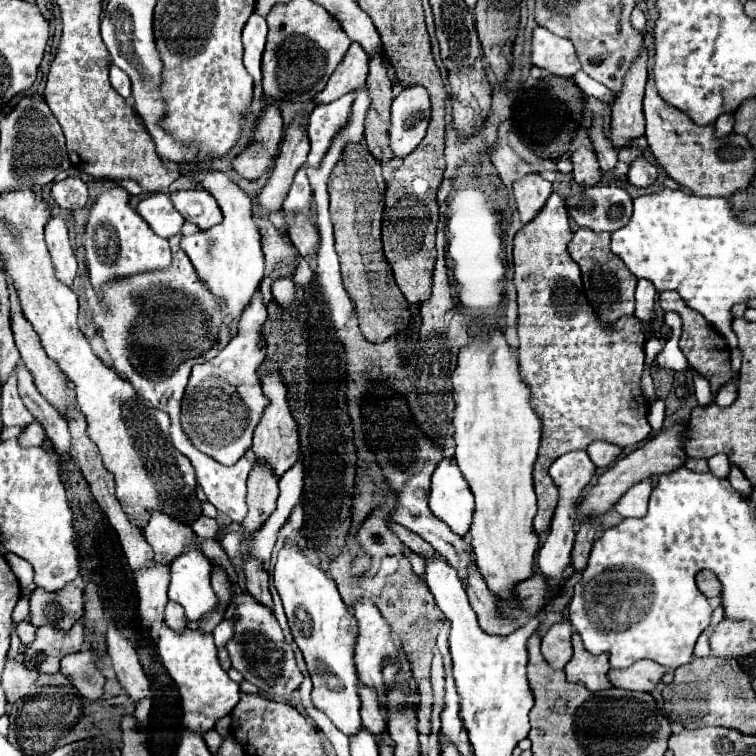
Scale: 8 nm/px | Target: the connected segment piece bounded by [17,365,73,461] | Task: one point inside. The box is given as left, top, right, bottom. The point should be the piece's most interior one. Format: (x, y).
(55, 426)

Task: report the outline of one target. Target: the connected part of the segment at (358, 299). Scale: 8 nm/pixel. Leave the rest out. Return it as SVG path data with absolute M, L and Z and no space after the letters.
M349 143L329 177L329 203L343 285L355 303L359 329L371 343L385 341L397 331L403 331L409 321L409 305L393 279L381 247L383 193L385 179L381 175L381 161L369 153L365 143Z

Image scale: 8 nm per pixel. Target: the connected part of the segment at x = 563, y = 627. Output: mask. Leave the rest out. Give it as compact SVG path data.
M569 621L549 627L549 631L543 635L543 641L541 641L541 653L549 665L553 665L557 669L565 667L565 663L573 655Z

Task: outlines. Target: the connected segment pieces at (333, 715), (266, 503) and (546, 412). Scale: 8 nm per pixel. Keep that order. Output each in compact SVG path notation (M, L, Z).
M285 543L281 547L273 581L283 601L293 639L305 657L313 681L313 705L323 711L343 733L355 733L355 729L361 727L361 703L357 697L357 671L353 663L353 633L357 633L357 621L353 621L353 615L341 601L337 585L331 581L331 577L319 565L315 565L299 545Z
M253 463L253 469L247 479L247 505L249 513L243 519L243 531L253 533L261 527L261 521L275 511L277 501L277 477L267 463Z
M555 191L549 195L545 207L527 225L523 225L523 229L515 235L513 241L515 287L519 297L519 361L523 379L533 391L533 407L543 421L539 457L533 469L539 505L537 515L533 519L533 527L537 533L549 529L559 503L559 487L549 477L549 467L559 455L575 449L585 449L587 443L595 439L629 447L643 441L651 431L651 425L647 423L649 401L641 393L641 373L645 369L645 335L641 331L641 323L637 317L622 317L617 321L617 325L613 325L613 329L597 325L597 317L593 317L593 308L583 295L579 265L571 259L567 251L569 241L569 215L563 199Z

